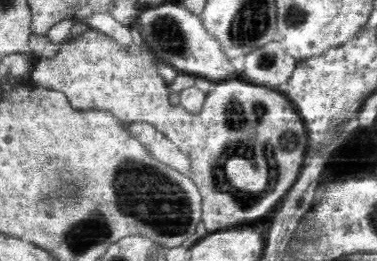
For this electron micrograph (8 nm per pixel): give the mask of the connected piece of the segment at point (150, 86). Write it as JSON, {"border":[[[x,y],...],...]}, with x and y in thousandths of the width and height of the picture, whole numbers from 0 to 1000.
{"border":[[[241,107],[233,123],[212,130],[202,153],[170,165],[170,184],[149,207],[149,222],[138,222],[138,230],[98,230],[93,268],[82,280],[82,307],[95,322],[122,326],[127,337],[175,356],[175,368],[186,379],[186,398],[210,425],[233,429],[233,421],[249,421],[260,429],[297,429],[308,448],[337,471],[377,467],[403,475],[419,494],[419,506],[440,517],[504,617],[504,651],[493,670],[504,678],[504,690],[523,713],[533,743],[538,805],[536,847],[552,897],[568,897],[568,889],[584,889],[599,881],[599,874],[621,877],[621,866],[637,866],[637,858],[647,858],[647,851],[668,851],[668,843],[684,843],[684,835],[711,828],[716,812],[732,812],[735,801],[748,789],[748,774],[769,747],[769,728],[780,728],[780,713],[790,705],[790,682],[801,670],[801,644],[806,644],[817,613],[817,567],[825,563],[809,460],[790,429],[790,418],[780,414],[780,398],[775,398],[764,375],[753,375],[753,368],[737,360],[737,352],[716,352],[711,337],[674,337],[674,330],[663,330],[663,322],[642,322],[637,307],[584,307],[584,314],[573,314],[570,345],[549,360],[541,421],[536,421],[531,437],[509,444],[488,429],[480,406],[451,406],[446,391],[446,322],[435,314],[424,291],[414,287],[414,272],[408,272],[408,257],[401,249],[403,215],[406,207],[398,203],[382,172],[332,184],[310,169],[310,161],[284,134]]]}

